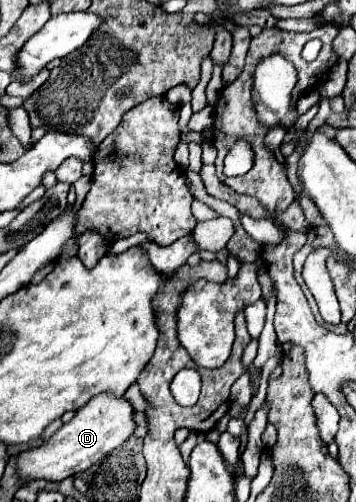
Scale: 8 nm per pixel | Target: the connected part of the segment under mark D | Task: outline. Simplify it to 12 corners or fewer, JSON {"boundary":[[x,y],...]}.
{"boundary":[[102,392],[40,448],[18,456],[24,482],[60,482],[136,430],[132,402]]}

